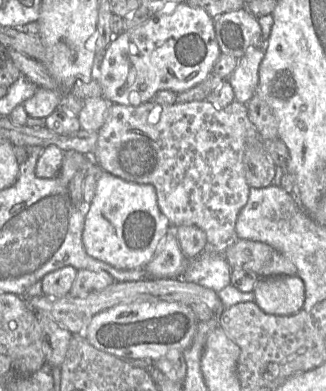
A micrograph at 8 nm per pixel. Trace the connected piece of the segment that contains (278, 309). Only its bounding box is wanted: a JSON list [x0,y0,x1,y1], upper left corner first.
[253,275,305,315]

